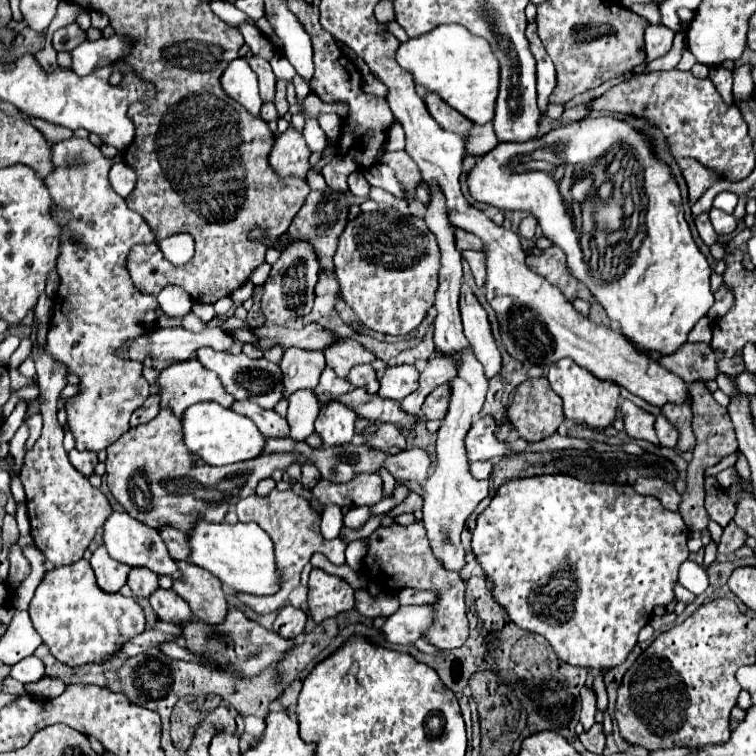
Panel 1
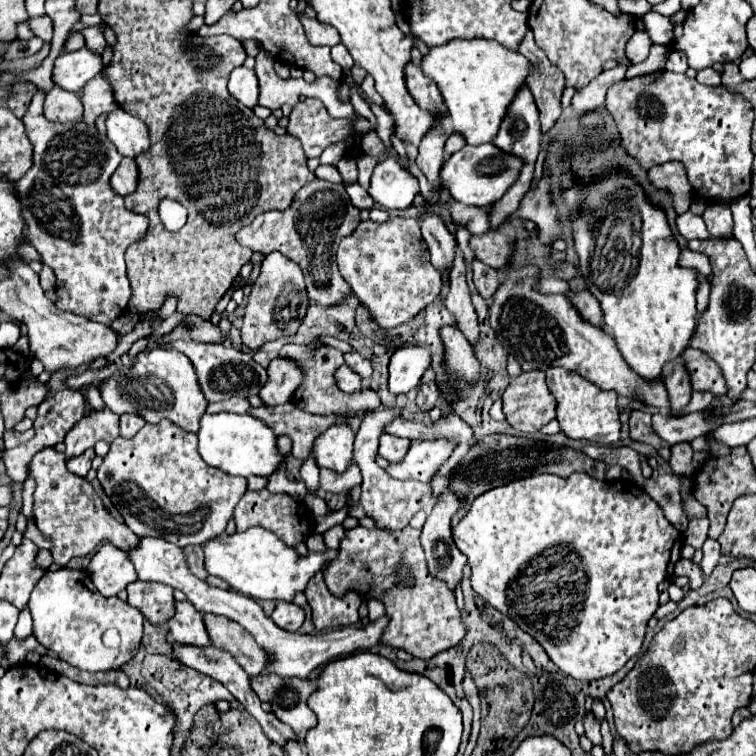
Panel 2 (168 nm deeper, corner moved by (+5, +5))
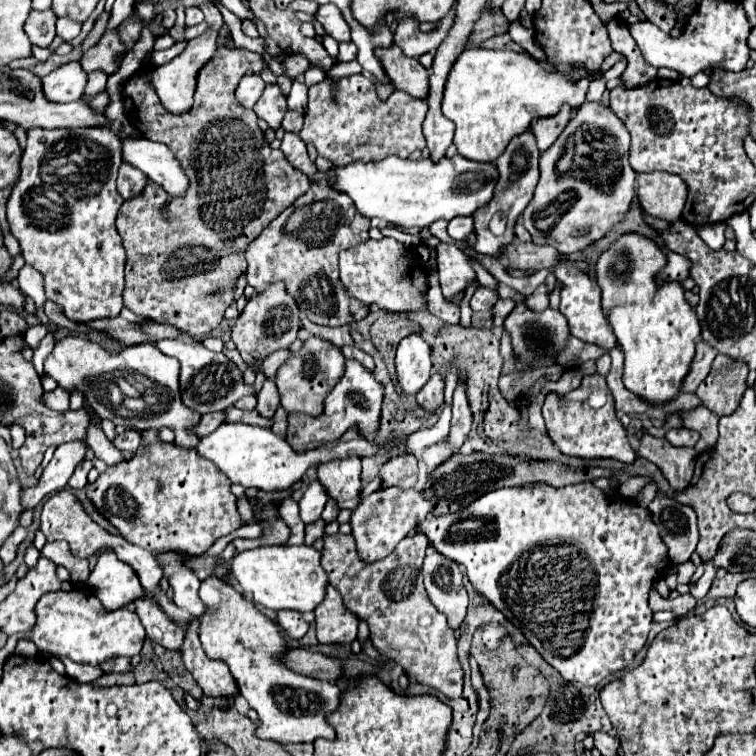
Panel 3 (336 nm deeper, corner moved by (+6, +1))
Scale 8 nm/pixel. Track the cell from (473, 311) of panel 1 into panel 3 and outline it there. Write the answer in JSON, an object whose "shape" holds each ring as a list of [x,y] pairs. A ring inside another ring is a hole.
{"shape":[[[440,244],[438,248],[438,272],[444,298],[454,298],[468,286],[468,282],[476,281],[476,274],[462,250],[454,244]]]}

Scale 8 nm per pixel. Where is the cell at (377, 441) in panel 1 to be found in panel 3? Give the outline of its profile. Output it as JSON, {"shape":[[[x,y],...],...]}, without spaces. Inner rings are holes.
{"shape":[[[414,454],[394,456],[380,468],[382,486],[410,488],[416,484],[416,476],[418,476],[418,460]]]}

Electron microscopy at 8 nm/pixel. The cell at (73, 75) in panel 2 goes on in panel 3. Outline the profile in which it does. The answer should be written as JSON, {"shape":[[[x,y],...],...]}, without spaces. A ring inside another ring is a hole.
{"shape":[[[68,62],[42,78],[42,88],[48,100],[76,102],[84,98],[88,74],[80,62]]]}

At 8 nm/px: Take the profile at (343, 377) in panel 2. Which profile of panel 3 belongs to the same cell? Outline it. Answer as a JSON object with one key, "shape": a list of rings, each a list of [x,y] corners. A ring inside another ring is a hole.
{"shape":[[[348,360],[346,362],[344,378],[326,396],[326,400],[324,400],[324,412],[320,416],[316,416],[316,418],[310,418],[306,414],[290,414],[288,416],[288,434],[286,434],[288,444],[296,452],[312,450],[312,448],[316,448],[318,442],[340,438],[354,424],[360,426],[360,432],[364,434],[364,438],[372,440],[372,434],[378,430],[382,394],[384,394],[382,384],[376,382],[374,376],[366,368],[362,368],[362,364],[358,364],[356,360]]]}

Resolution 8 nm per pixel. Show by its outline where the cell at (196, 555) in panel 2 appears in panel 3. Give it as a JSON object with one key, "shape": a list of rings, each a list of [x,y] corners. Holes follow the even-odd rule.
{"shape":[[[208,576],[200,584],[200,598],[206,604],[206,616],[200,616],[200,642],[210,658],[220,658],[228,664],[240,694],[258,712],[258,736],[278,744],[314,742],[320,736],[332,740],[334,728],[330,728],[326,716],[338,708],[340,688],[332,682],[294,674],[284,668],[278,654],[288,646],[276,624],[256,610],[234,586]]]}

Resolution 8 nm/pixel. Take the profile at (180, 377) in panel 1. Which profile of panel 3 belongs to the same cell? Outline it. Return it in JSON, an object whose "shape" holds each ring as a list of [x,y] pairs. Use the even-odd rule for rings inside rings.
{"shape":[[[68,336],[56,342],[54,350],[44,362],[44,372],[52,376],[64,390],[82,390],[84,398],[90,402],[96,414],[100,418],[112,420],[116,426],[138,430],[170,428],[176,436],[174,442],[184,448],[198,446],[198,442],[202,440],[198,434],[194,434],[194,428],[198,426],[202,416],[196,410],[188,408],[180,396],[180,364],[176,358],[162,354],[156,344],[138,344],[122,348],[120,352],[108,352],[100,344]],[[106,382],[118,384],[124,396],[138,398],[140,394],[142,410],[136,416],[122,416],[112,406],[106,406],[102,402],[102,386],[106,388]]]}

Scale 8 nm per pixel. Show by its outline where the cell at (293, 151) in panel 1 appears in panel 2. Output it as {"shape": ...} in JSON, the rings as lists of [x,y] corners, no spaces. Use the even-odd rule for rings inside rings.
{"shape":[[[307,98],[293,106],[289,116],[287,132],[301,140],[307,158],[319,158],[321,152],[337,142],[345,142],[347,156],[357,154],[359,150],[351,150],[355,144],[355,132],[351,120],[337,120],[329,116],[327,108],[321,100]]]}

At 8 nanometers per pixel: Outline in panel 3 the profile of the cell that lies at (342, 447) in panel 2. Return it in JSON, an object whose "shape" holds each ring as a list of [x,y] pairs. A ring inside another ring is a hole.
{"shape":[[[336,458],[324,464],[318,464],[318,480],[326,488],[340,508],[358,506],[360,494],[360,458]]]}

